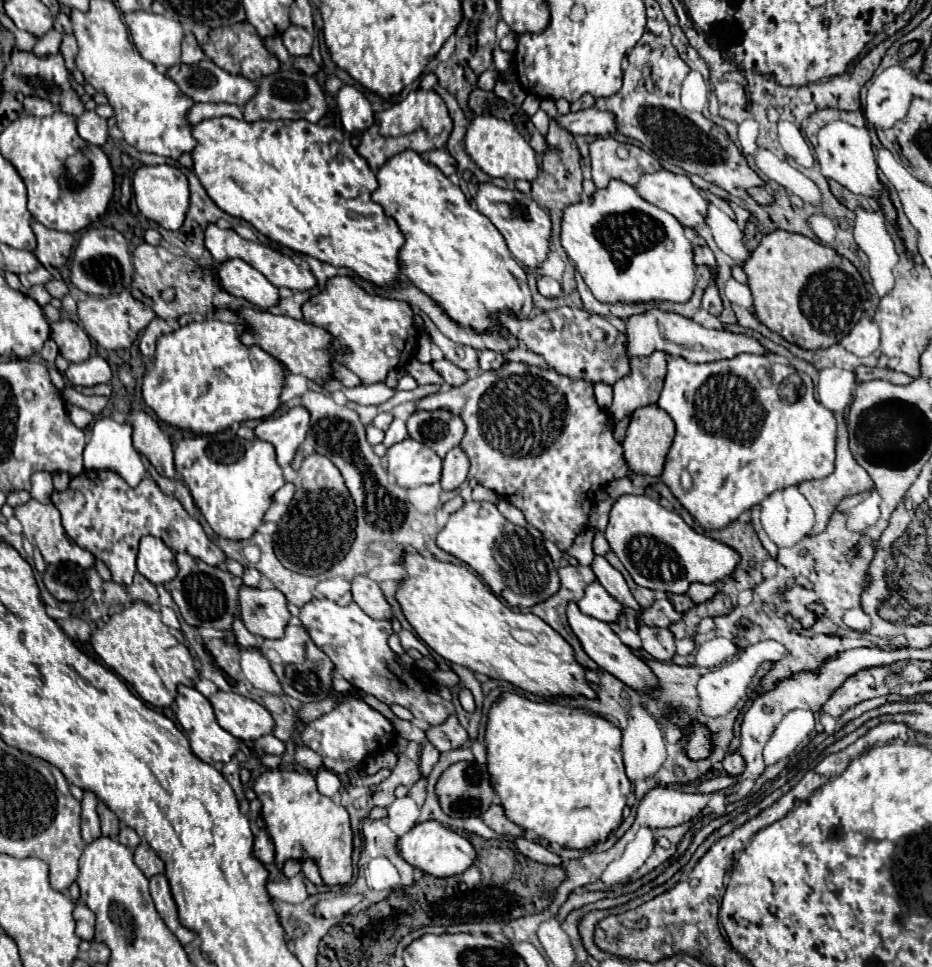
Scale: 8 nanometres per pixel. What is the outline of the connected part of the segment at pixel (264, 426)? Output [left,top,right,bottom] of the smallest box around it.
[254,406,310,466]

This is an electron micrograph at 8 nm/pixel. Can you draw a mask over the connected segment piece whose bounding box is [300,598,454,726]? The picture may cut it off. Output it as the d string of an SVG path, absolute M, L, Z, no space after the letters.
M310 600L300 608L302 626L312 636L314 644L330 656L334 668L340 676L344 676L352 686L366 694L374 694L378 700L386 704L400 704L408 708L416 720L424 720L430 726L442 724L450 714L454 714L454 704L444 700L426 680L416 676L416 672L408 670L400 664L398 656L388 646L388 636L392 634L390 620L374 620L370 618L356 602L348 606L338 606L332 600Z

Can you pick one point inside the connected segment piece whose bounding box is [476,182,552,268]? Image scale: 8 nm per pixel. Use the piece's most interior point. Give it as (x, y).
(526, 227)

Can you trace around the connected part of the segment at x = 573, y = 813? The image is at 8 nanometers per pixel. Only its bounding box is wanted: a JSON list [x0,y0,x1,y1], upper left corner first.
[485,692,632,850]

